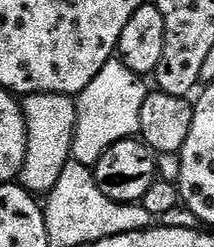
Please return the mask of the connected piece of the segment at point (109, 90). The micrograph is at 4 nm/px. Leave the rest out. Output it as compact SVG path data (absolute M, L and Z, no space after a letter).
M118 58L108 60L90 85L76 98L76 134L72 139L71 159L80 165L95 167L98 158L115 142L131 139L140 130L142 104L150 91L147 81Z

